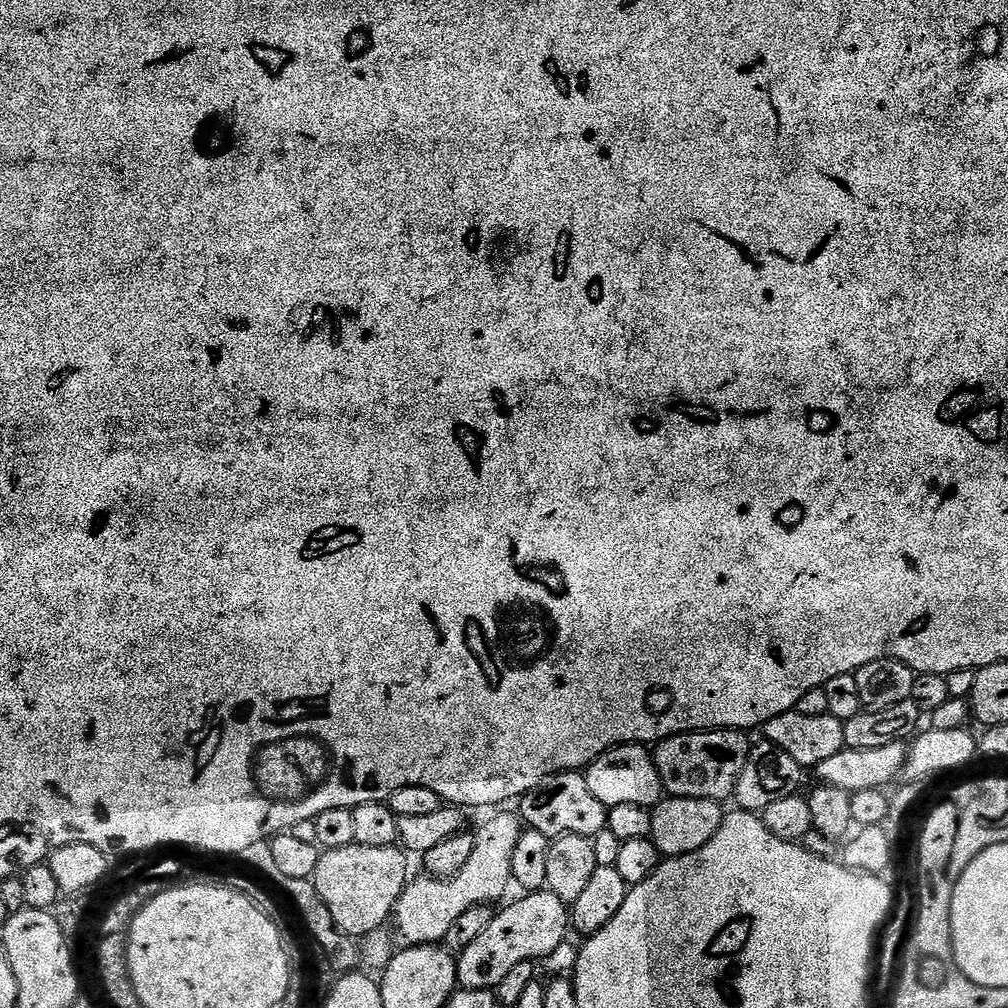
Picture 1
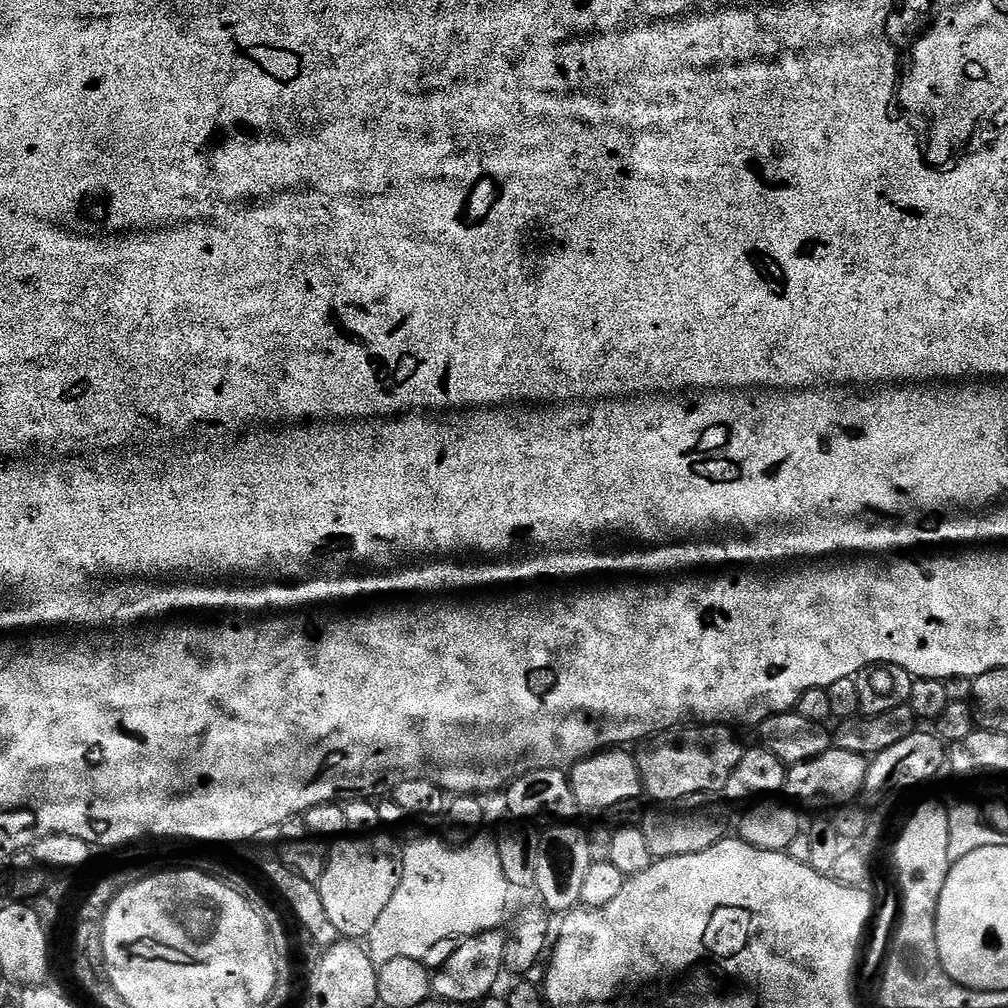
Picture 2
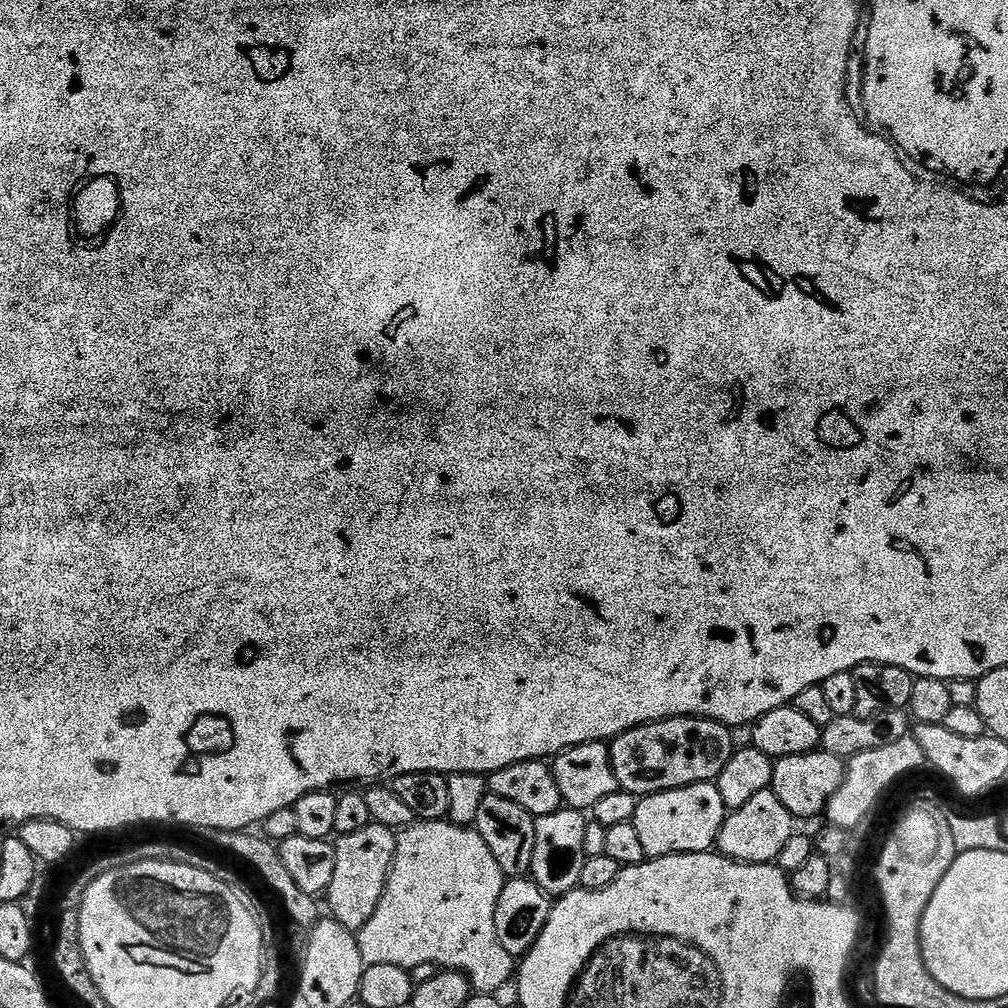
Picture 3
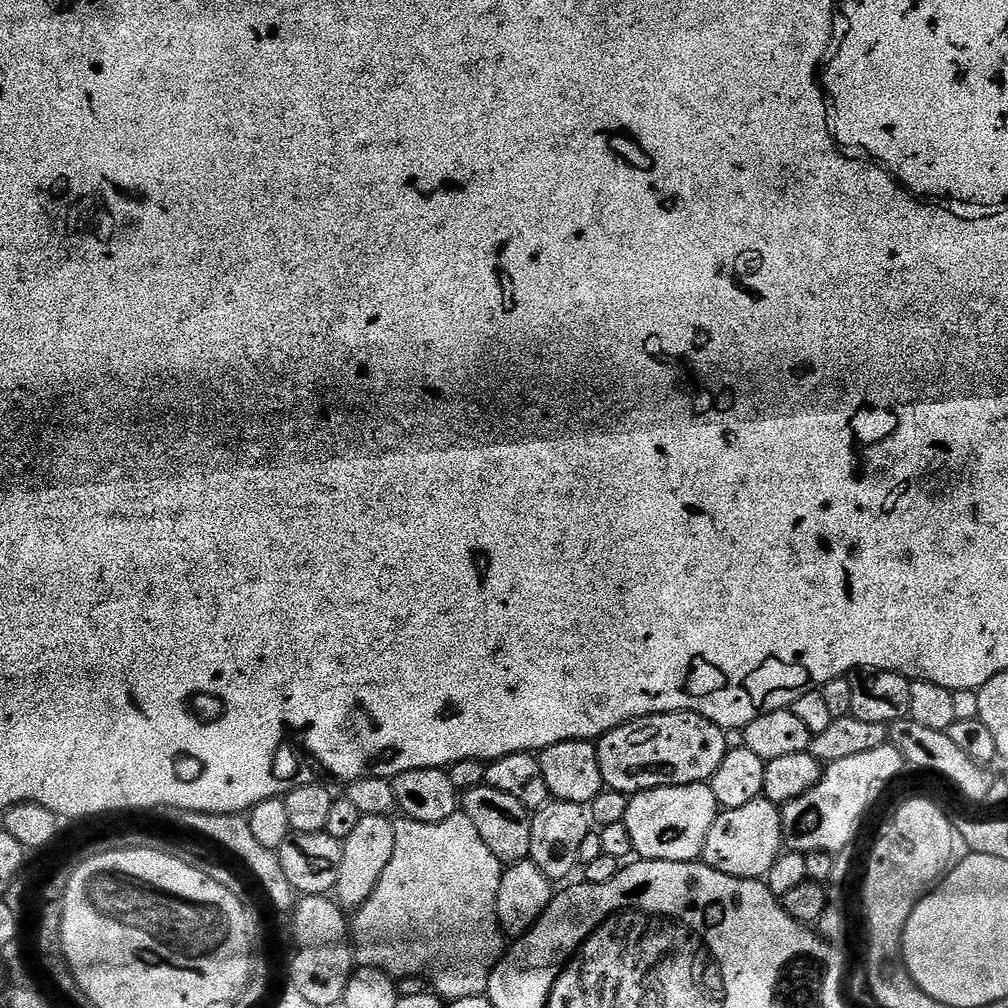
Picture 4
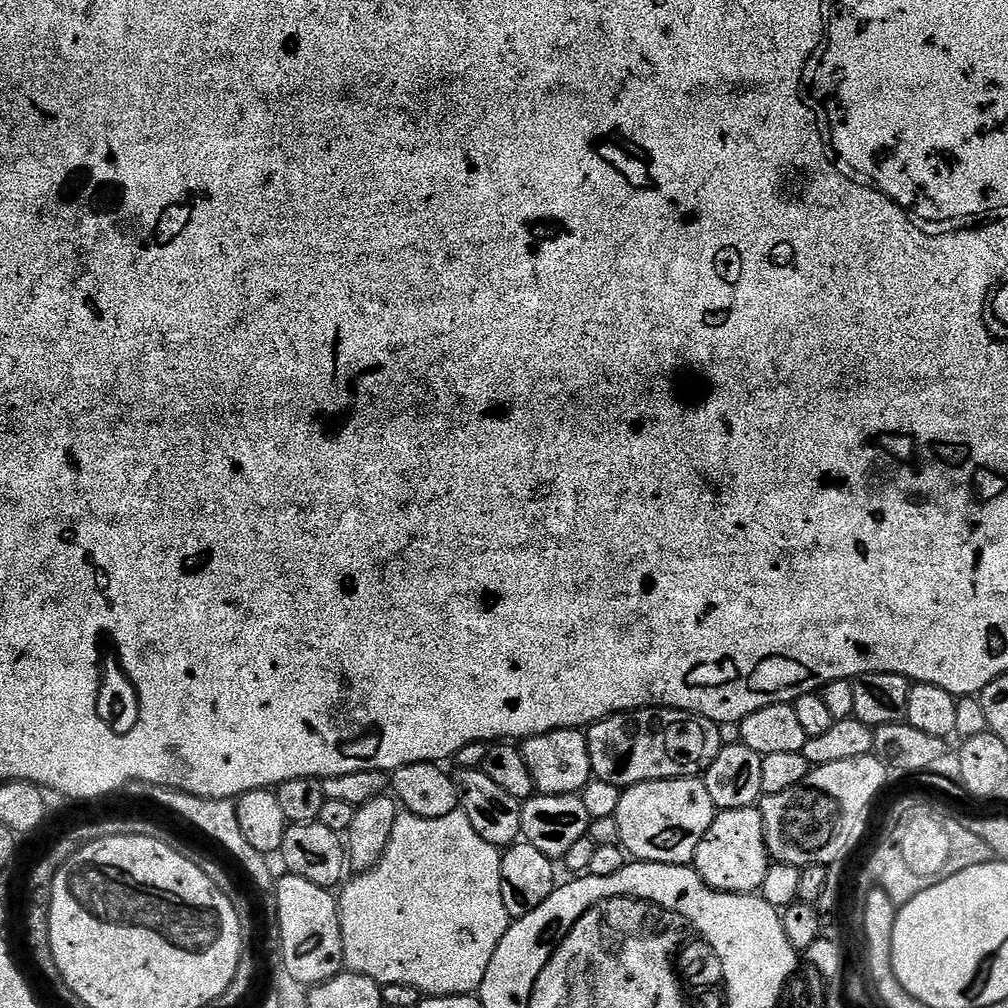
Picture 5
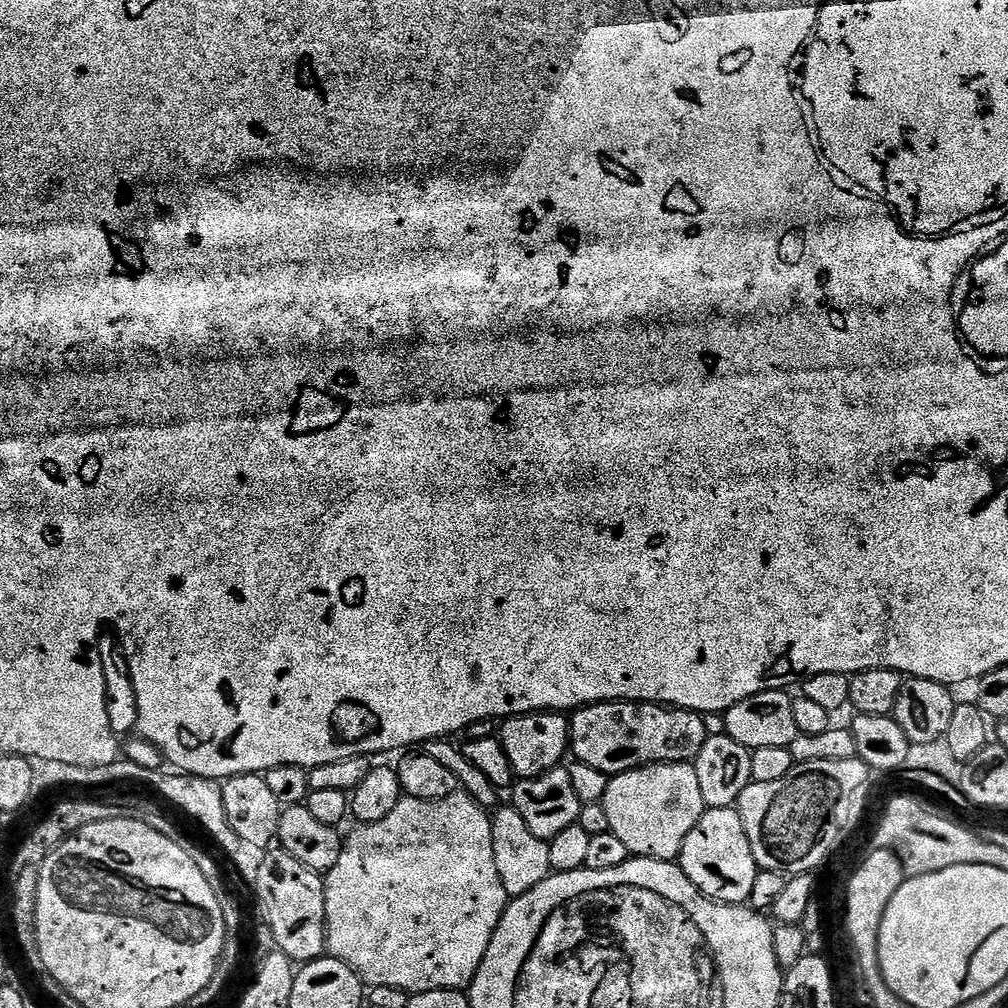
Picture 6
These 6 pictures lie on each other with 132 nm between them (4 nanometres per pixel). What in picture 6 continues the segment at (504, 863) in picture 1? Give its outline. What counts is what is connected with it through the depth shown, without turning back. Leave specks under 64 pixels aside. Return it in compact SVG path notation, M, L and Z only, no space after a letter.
M455 792L450 798L438 802L426 802L418 798L404 796L394 806L394 810L384 820L374 824L357 827L352 837L343 841L338 862L326 874L324 880L324 897L326 898L326 920L328 922L327 955L334 960L341 960L346 966L356 971L369 989L390 986L409 994L433 992L434 990L467 989L478 974L494 934L500 925L500 919L509 906L510 897L502 886L498 866L494 862L494 842L492 841L492 816L480 803L467 792Z

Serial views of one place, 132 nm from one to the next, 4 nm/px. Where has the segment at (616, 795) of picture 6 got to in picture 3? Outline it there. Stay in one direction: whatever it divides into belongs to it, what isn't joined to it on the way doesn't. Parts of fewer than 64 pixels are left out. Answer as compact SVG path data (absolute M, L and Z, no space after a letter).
M709 782L643 797L636 805L634 823L646 854L655 858L713 851L725 815L722 794L718 794L715 783Z

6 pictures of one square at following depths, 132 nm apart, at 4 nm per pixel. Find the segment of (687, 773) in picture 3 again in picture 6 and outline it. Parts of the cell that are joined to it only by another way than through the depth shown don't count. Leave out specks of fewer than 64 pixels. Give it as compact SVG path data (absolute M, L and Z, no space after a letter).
M609 702L607 704L590 704L586 708L575 709L570 716L570 752L577 761L586 766L594 766L594 770L607 772L609 777L619 776L622 772L629 772L635 768L646 768L650 764L687 764L695 761L696 755L708 741L710 729L703 715L699 712L687 712L685 708L674 708L662 704L646 704L643 702Z

